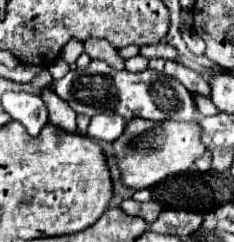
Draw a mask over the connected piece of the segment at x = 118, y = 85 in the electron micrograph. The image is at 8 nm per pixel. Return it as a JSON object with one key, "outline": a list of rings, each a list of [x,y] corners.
{"outline":[[[92,60],[86,68],[70,70],[64,78],[52,80],[50,88],[58,98],[66,100],[74,112],[96,116],[96,114],[120,114],[124,120],[146,118],[154,122],[162,120],[194,120],[196,106],[190,92],[176,80],[166,78],[166,74],[158,74],[156,70],[128,72],[116,70],[104,60]]]}

